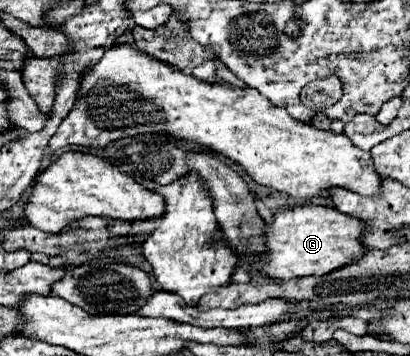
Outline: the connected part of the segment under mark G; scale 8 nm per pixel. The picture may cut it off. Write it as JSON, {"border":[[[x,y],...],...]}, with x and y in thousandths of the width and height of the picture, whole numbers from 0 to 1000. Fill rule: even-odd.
{"border":[[[720,579],[676,601],[666,629],[651,635],[651,719],[656,736],[641,747],[656,781],[710,787],[739,775],[788,775],[846,736],[866,736],[890,708],[880,685],[880,657],[890,652],[890,624],[846,607],[817,584],[793,579]]]}

